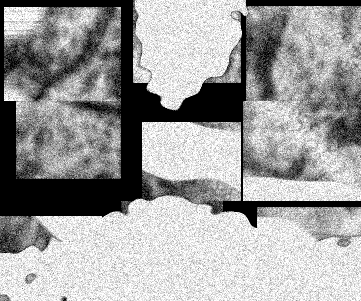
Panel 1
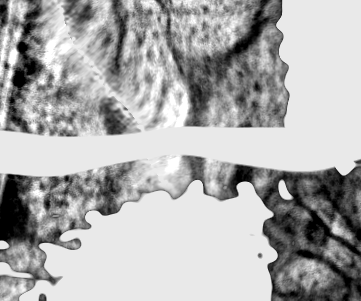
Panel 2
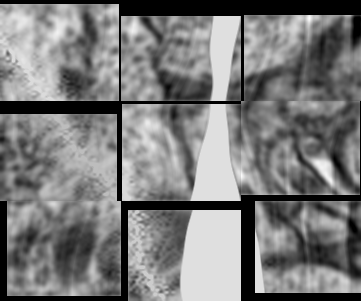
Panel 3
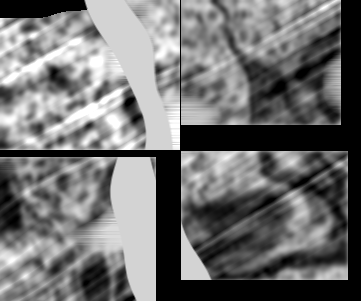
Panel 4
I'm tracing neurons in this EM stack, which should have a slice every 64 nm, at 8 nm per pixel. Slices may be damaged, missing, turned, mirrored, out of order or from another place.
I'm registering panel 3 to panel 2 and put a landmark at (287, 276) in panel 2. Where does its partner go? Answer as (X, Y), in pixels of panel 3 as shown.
(309, 229)

